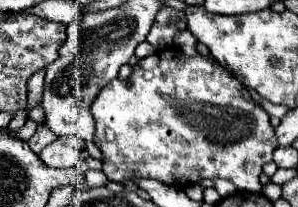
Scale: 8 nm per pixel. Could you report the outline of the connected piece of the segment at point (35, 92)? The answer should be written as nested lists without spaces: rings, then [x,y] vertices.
[[[39,70],[35,72],[31,78],[29,78],[29,104],[27,104],[27,114],[31,112],[31,108],[35,106],[41,106],[41,92],[43,92],[43,78],[45,78],[45,70]]]

